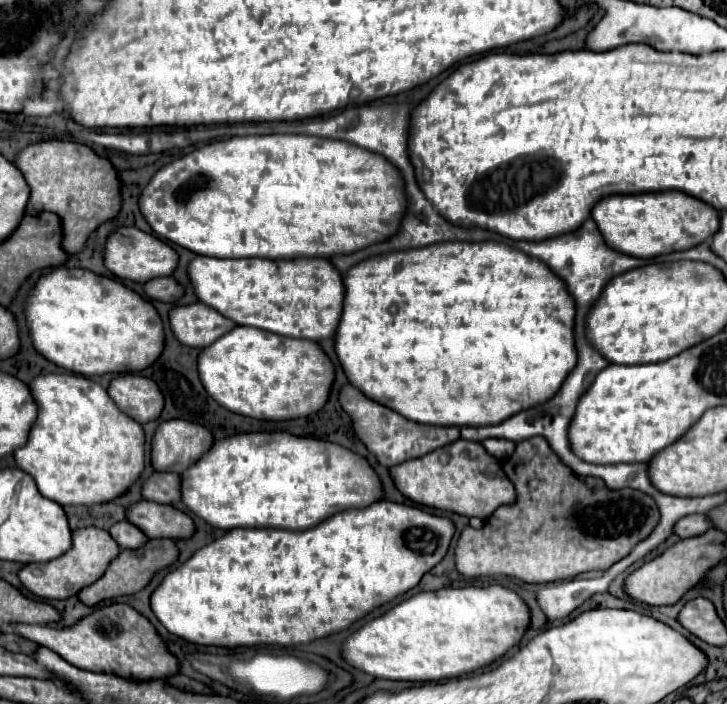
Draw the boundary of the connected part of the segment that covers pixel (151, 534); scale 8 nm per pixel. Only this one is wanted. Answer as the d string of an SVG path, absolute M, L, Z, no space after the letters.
M141 501L131 505L127 515L149 539L189 539L195 533L195 521L171 505Z

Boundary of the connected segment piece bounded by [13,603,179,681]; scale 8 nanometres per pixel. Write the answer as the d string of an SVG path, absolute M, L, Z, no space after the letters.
M125 603L97 609L93 615L65 629L55 629L47 625L13 625L13 629L19 635L39 643L41 647L49 647L51 651L59 653L67 663L79 669L119 675L133 681L165 681L179 673L179 659L167 649L153 623L149 623L147 617Z

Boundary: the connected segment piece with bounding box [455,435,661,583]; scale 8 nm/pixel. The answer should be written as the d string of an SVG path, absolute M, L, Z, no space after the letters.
M531 437L517 443L515 453L503 463L505 475L515 483L517 503L499 507L481 529L465 527L457 543L457 571L465 577L511 575L527 583L553 583L577 577L585 571L605 571L627 557L635 543L647 539L659 525L657 503L635 489L609 489L603 479L575 475L561 457L549 447L545 437Z

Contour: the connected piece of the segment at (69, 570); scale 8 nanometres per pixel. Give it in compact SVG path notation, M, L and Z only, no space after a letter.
M87 527L73 531L73 547L59 559L53 559L49 563L31 563L25 565L19 573L21 583L37 597L41 599L67 599L77 595L83 587L89 587L95 583L95 579L103 577L109 563L119 555L119 545L105 529Z

